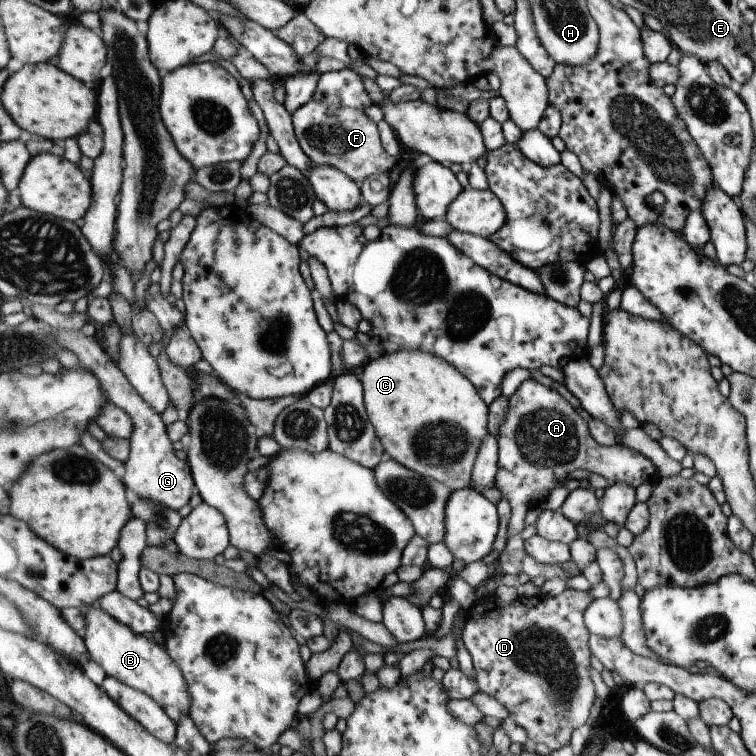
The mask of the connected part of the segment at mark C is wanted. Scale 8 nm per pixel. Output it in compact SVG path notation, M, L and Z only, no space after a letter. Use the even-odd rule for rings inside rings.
M422 350L381 354L361 368L364 401L379 440L387 455L407 468L435 477L456 490L465 490L474 481L474 468L488 430L489 406L470 377L463 376L443 357Z

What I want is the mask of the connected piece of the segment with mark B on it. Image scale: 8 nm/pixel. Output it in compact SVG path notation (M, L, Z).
M99 605L88 610L87 632L84 636L87 650L95 662L99 662L109 677L117 678L133 688L152 696L163 708L174 706L181 714L191 714L191 694L182 669L169 656L166 647L156 644L136 632L120 620L107 614Z

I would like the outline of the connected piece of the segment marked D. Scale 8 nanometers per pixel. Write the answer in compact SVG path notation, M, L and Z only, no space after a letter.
M573 587L565 588L556 596L521 595L510 603L497 596L483 608L476 607L468 614L463 642L474 662L479 691L495 698L507 709L508 717L525 730L529 744L543 743L551 751L569 746L575 730L583 728L589 720L596 697L595 682L591 678L592 634L586 625L586 610L593 600L595 598L591 594Z

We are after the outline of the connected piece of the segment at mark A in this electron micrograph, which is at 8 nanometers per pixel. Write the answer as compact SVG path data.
M531 379L519 386L517 392L510 396L511 408L501 430L499 430L499 472L497 487L509 502L508 539L521 533L527 524L529 510L535 504L541 505L555 488L561 487L569 474L575 470L588 470L603 476L608 486L612 484L631 484L639 488L647 482L654 487L661 482L661 477L653 462L627 446L607 446L599 444L591 436L589 424L581 414L567 402L557 390L543 386L541 382Z

